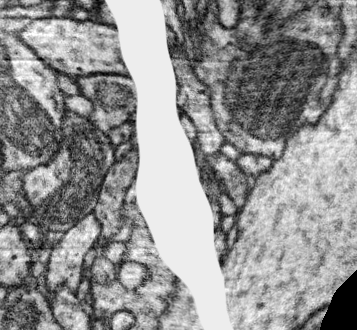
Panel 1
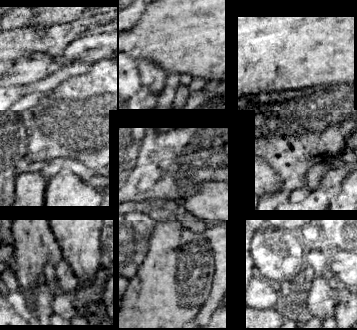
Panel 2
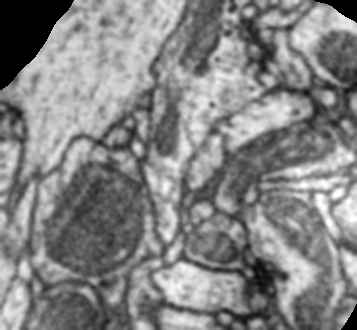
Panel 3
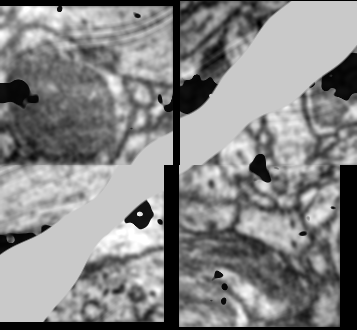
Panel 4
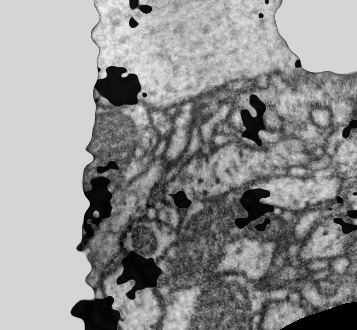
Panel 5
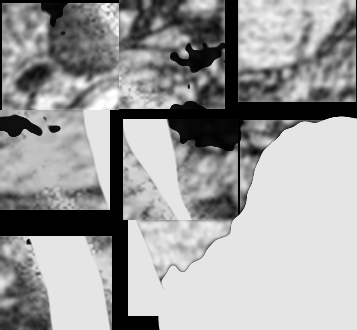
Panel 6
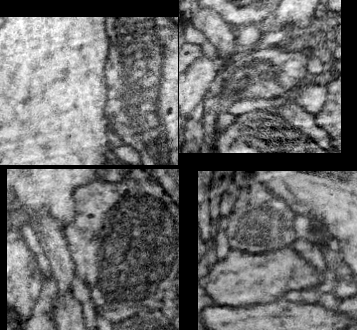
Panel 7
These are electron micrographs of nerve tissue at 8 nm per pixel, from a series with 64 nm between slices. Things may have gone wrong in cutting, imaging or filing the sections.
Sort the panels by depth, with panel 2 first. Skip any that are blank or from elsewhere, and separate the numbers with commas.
2, 7, 3, 4, 1, 5, 6

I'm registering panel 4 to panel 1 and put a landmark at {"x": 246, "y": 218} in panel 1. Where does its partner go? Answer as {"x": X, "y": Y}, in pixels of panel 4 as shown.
{"x": 2, "y": 230}

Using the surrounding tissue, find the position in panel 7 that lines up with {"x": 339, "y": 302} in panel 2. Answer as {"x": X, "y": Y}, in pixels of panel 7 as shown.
{"x": 336, "y": 9}

